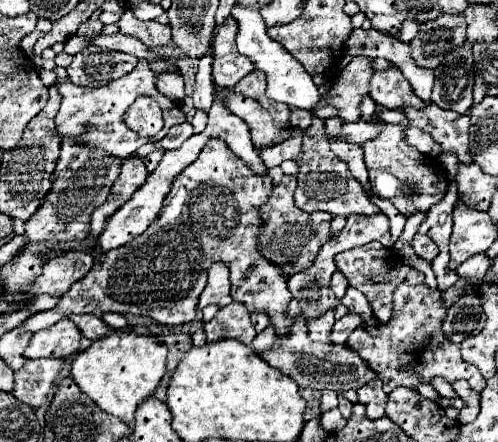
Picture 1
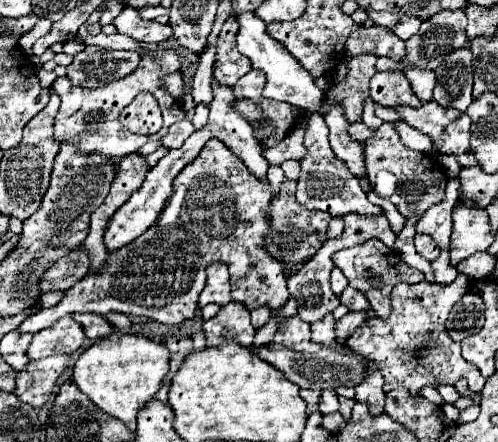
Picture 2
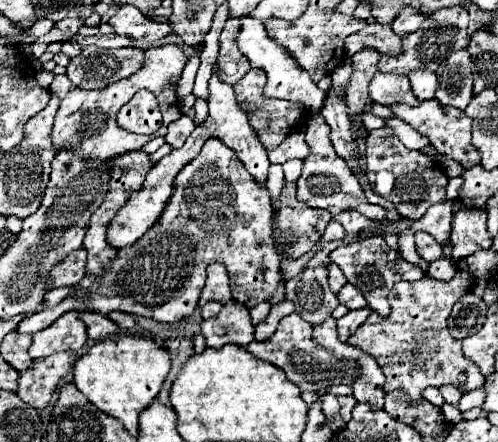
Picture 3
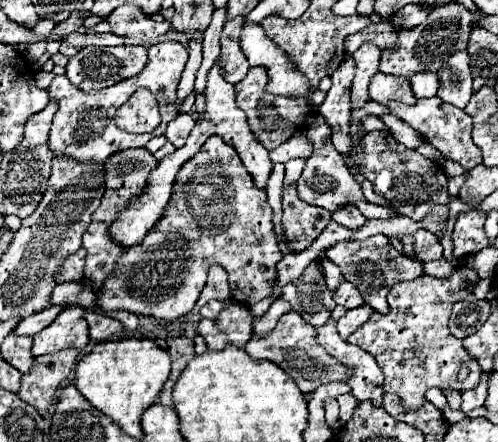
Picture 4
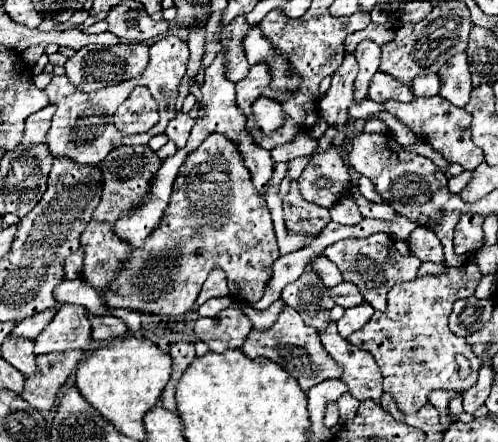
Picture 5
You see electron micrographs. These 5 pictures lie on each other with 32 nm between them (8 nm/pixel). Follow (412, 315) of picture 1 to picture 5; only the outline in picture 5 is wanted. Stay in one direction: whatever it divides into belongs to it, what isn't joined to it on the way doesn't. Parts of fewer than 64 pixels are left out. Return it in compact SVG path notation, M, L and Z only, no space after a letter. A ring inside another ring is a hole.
M476 264L448 268L440 276L420 276L412 282L400 282L388 292L388 312L374 312L374 316L348 342L370 352L384 376L384 392L392 394L404 414L418 412L428 402L430 390L458 390L472 388L478 380L480 360L472 354L464 338L458 338L448 328L452 304L474 294L480 282ZM456 354L468 358L472 372L466 380L458 378Z

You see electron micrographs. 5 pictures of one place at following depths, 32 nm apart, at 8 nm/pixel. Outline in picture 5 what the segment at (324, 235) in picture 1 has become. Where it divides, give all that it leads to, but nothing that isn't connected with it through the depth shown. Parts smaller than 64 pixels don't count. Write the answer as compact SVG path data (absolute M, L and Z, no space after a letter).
M292 182L290 192L284 196L284 224L288 232L316 236L328 222L330 212L326 208L316 208L316 204L308 204L298 192L298 182Z

